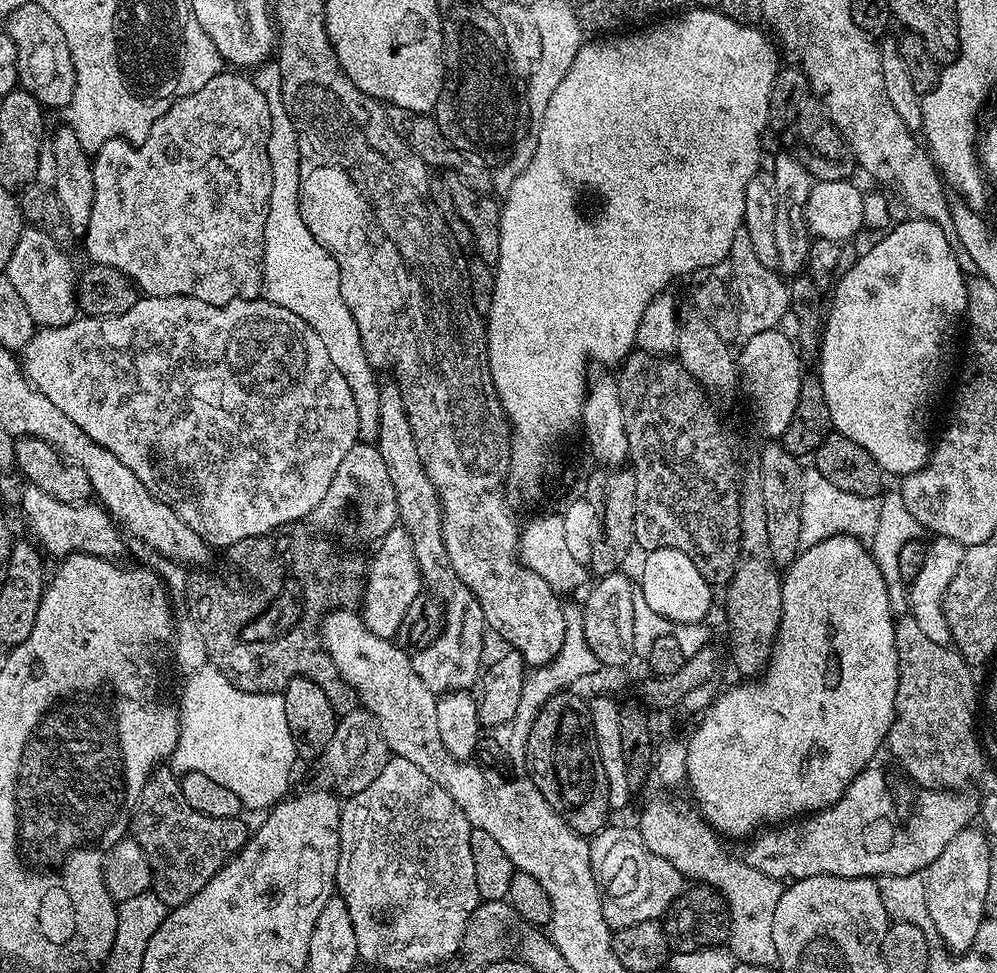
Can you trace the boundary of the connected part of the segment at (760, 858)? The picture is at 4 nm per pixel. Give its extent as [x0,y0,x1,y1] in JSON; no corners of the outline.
[742,766,980,882]

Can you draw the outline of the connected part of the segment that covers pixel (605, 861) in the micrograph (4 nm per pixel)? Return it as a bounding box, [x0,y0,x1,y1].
[590,826,686,930]

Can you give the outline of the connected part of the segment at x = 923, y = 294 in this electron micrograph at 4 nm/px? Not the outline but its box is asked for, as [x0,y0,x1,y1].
[818,218,968,478]

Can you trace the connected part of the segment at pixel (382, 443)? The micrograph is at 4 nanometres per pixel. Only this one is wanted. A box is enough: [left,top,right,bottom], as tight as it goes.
[374,382,486,696]

